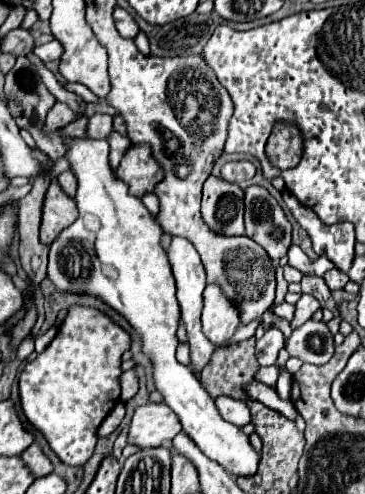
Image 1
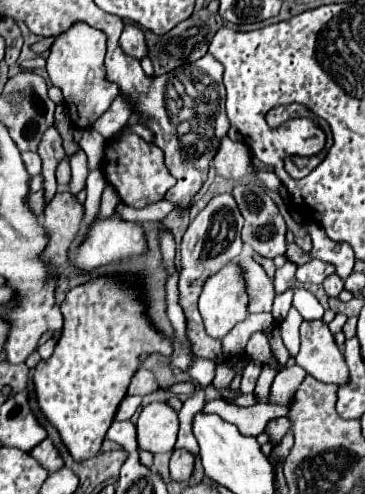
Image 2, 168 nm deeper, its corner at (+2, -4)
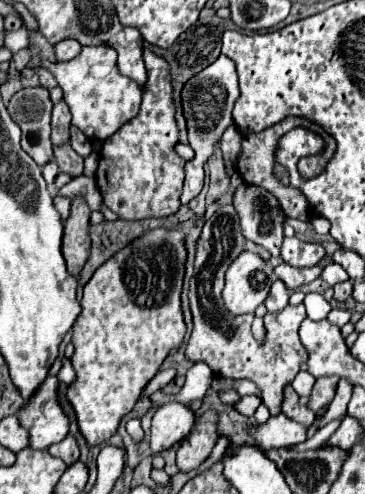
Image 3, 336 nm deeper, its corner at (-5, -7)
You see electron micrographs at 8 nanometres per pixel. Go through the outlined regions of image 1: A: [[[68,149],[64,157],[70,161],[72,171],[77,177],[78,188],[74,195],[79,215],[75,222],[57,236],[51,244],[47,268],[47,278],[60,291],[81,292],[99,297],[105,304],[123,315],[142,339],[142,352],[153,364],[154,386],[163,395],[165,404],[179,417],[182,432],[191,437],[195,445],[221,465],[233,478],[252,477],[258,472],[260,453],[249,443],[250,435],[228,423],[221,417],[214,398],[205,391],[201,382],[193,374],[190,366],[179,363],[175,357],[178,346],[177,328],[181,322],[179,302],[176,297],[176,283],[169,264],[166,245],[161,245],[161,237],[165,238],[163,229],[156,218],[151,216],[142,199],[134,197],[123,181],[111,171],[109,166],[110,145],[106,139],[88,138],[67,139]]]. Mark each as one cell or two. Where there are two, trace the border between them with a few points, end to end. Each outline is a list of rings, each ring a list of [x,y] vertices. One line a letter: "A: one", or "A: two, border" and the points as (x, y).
A: one

